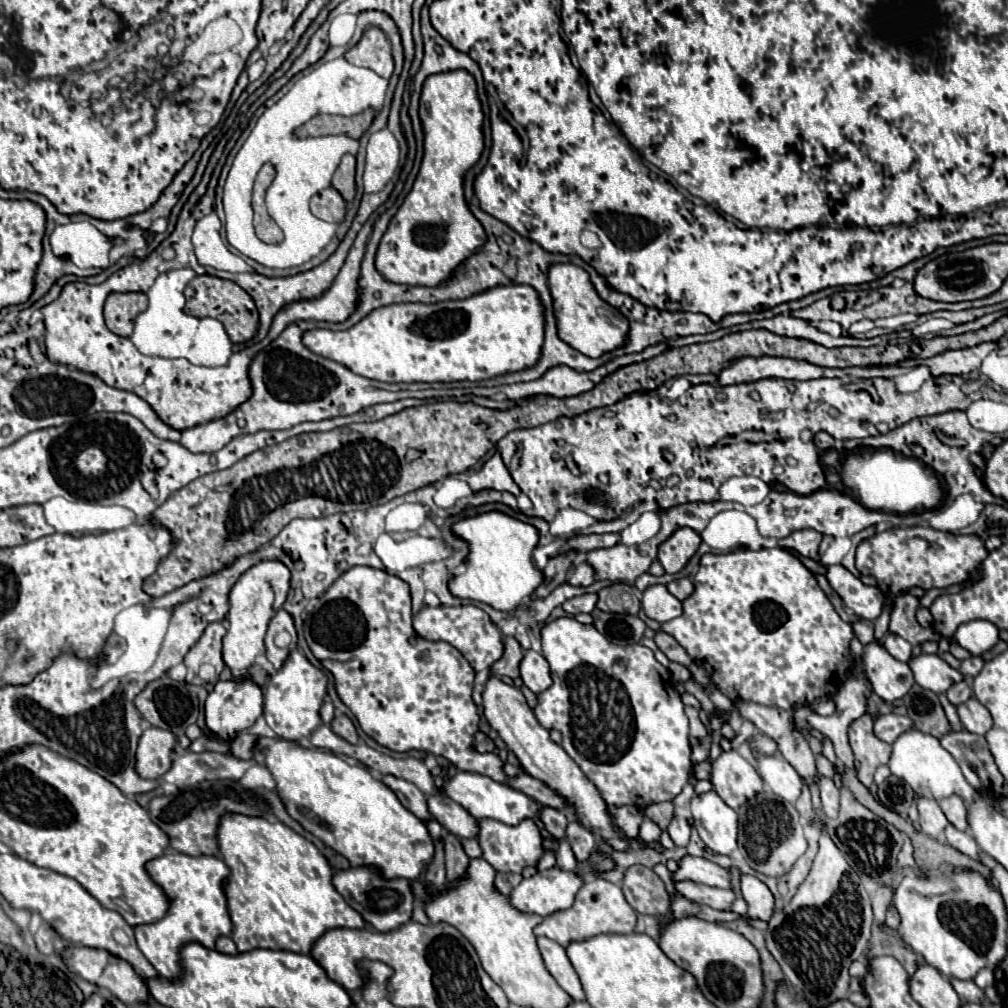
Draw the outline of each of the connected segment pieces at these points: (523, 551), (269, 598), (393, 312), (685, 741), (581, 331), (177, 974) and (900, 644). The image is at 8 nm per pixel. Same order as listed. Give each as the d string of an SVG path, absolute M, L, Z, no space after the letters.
M487 512L475 518L465 518L453 524L457 536L469 542L469 558L465 560L465 574L453 576L449 590L461 600L475 600L493 606L495 610L513 612L535 588L543 582L543 574L535 568L531 552L539 540L533 526L527 526L501 512Z
M263 560L249 568L239 582L229 592L229 630L223 638L223 660L229 666L233 680L251 678L249 668L255 664L257 656L265 656L265 632L269 620L283 606L289 594L289 576L291 572L279 560Z
M511 284L511 286L499 286L499 288L491 288L483 294L475 294L471 298L465 300L447 300L447 302L437 302L437 304L391 304L391 306L383 306L379 310L373 310L367 318L363 318L359 324L355 324L349 330L311 330L303 334L303 344L319 354L325 356L329 360L335 360L343 366L347 366L349 370L353 370L359 376L371 378L371 380L379 380L379 382L479 382L479 380L489 380L495 376L503 376L503 374L511 374L511 372L521 372L525 368L533 368L539 358L541 358L541 348L543 348L543 336L545 336L545 308L541 304L541 300L537 300L537 292L533 292L533 288L525 286L525 284Z
M559 618L555 622L549 622L543 626L541 630L541 644L543 644L543 656L551 666L551 678L553 678L553 686L549 690L545 690L543 694L537 696L539 704L535 708L535 716L539 720L541 726L545 726L547 730L559 730L563 734L563 750L573 758L573 762L587 774L587 778L599 788L599 792L603 794L605 802L611 806L635 806L637 810L645 810L651 804L657 802L667 802L673 800L677 794L681 794L683 786L687 784L687 780L693 776L693 762L691 762L691 744L689 744L689 722L687 716L683 712L683 702L679 692L675 690L675 684L671 680L671 674L667 668L663 668L653 652L641 644L633 644L633 646L617 646L613 642L609 642L603 634L599 634L595 630L595 626L585 626L579 624L575 618Z
M555 264L549 268L549 288L557 316L559 338L589 358L623 348L629 340L629 320L611 304L601 300L589 274L573 264Z
M167 850L161 858L151 860L147 864L147 872L151 878L169 894L171 908L163 920L157 924L137 926L137 946L145 954L145 958L153 964L153 968L169 982L181 978L181 948L185 944L197 942L209 950L215 948L215 940L219 936L233 934L233 922L227 906L225 884L229 878L229 866L217 856L189 856L183 852Z
M887 634L887 636L883 638L883 646L885 646L885 650L887 650L893 658L897 658L897 660L901 660L901 662L907 662L907 660L911 658L911 652L913 652L913 646L911 646L907 640L903 640L903 638L895 636L895 634Z

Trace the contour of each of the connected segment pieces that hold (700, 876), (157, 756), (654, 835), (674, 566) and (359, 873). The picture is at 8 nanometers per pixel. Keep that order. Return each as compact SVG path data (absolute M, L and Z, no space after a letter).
M685 856L679 862L679 870L671 876L673 880L693 880L713 888L731 888L731 872L725 872L725 868L707 858Z
M149 728L143 732L137 748L137 772L143 778L159 778L169 772L173 760L173 750L177 746L177 736L161 728Z
M645 818L643 820L643 824L641 824L641 828L639 828L639 836L641 836L641 840L645 840L645 842L659 842L659 834L661 834L661 828L651 820L651 818Z
M691 528L677 530L667 542L659 546L659 562L663 564L667 574L681 572L687 562L693 558L701 544L701 536Z
M363 866L363 868L349 868L349 870L335 872L333 884L335 884L337 892L345 898L345 902L351 908L355 908L365 918L365 922L369 922L379 932L397 930L399 926L403 926L411 920L415 896L413 896L409 882L403 878L383 880L383 878L379 878L379 874L373 868Z

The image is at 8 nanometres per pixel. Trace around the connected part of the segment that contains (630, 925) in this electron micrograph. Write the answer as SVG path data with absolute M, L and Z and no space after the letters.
M589 878L583 882L575 896L575 904L565 912L555 912L543 918L543 924L535 928L535 936L549 938L559 946L567 948L571 942L589 940L599 934L631 934L637 924L635 910L627 904L621 886L613 884L605 878Z

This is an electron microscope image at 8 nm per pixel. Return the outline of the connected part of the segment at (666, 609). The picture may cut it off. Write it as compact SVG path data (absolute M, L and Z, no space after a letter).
M651 586L651 588L647 588L643 592L641 606L643 606L645 614L651 620L657 620L661 624L681 616L681 612L683 612L681 602L667 590L667 586Z

